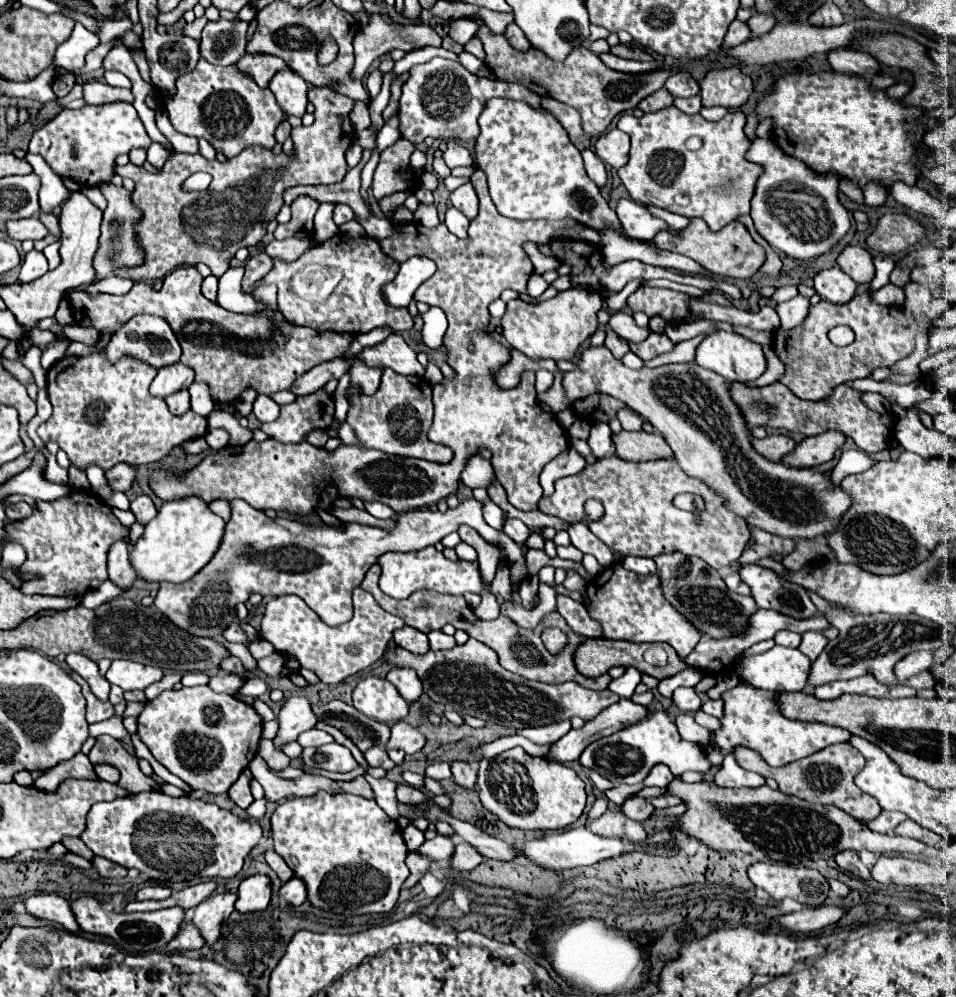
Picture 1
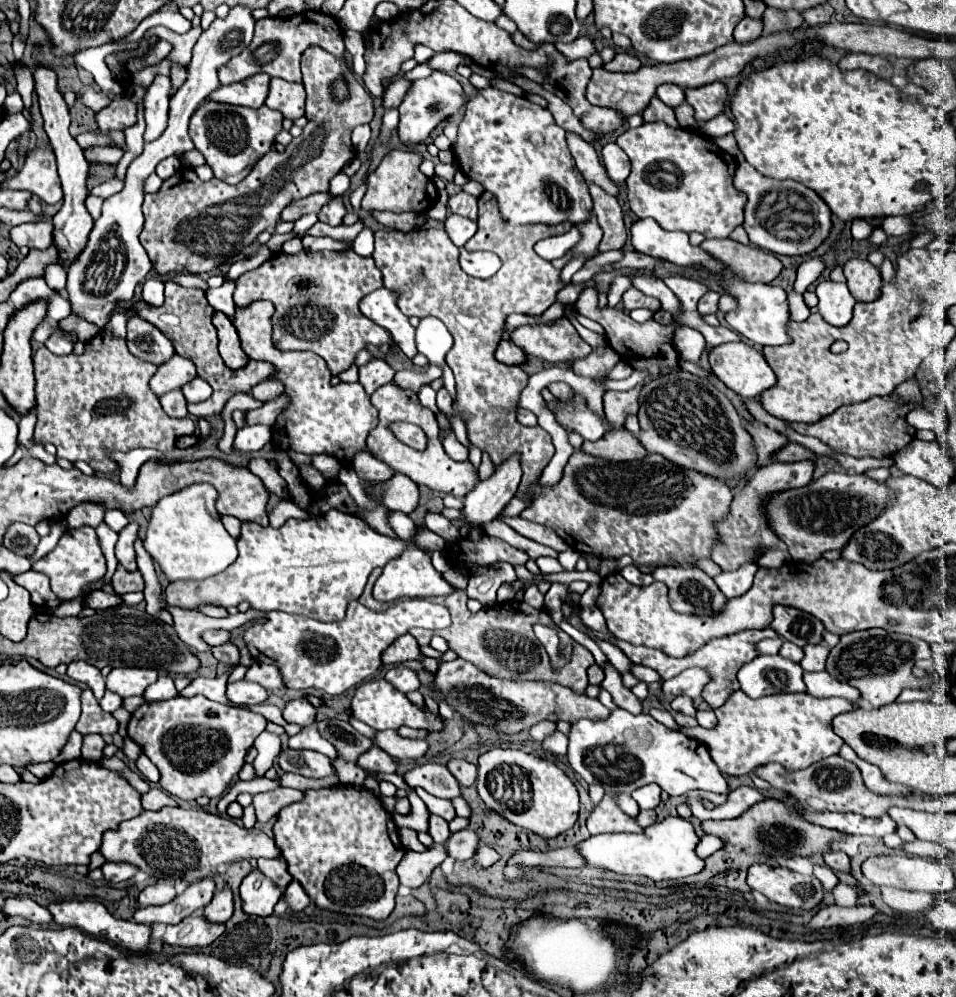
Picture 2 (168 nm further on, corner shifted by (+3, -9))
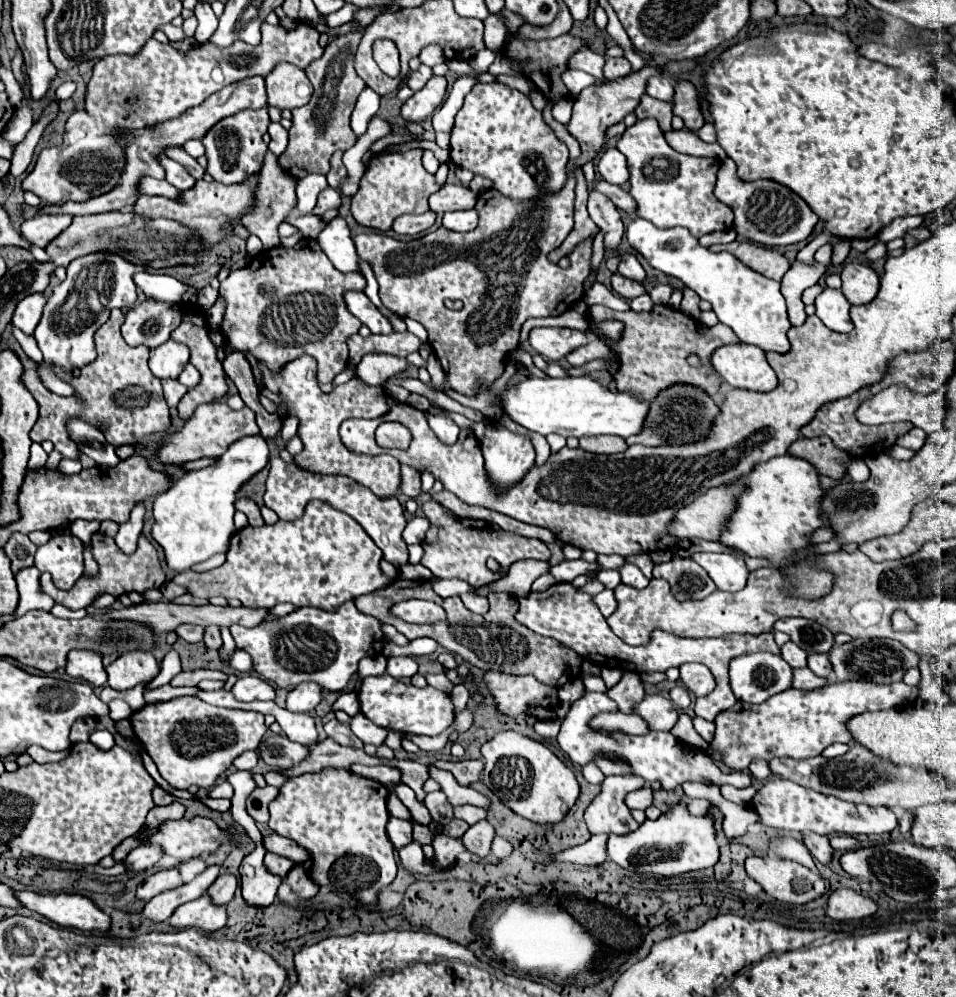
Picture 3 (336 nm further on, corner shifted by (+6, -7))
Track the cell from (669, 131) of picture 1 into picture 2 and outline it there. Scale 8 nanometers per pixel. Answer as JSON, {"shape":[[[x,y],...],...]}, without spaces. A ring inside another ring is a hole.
{"shape":[[[653,122],[625,130],[617,138],[617,144],[627,152],[631,160],[631,174],[625,184],[629,206],[637,214],[637,218],[655,218],[665,230],[701,232],[705,238],[727,238],[737,226],[743,224],[747,196],[733,186],[737,164],[729,154],[713,152],[711,140],[703,134],[683,128],[671,128],[665,122]]]}

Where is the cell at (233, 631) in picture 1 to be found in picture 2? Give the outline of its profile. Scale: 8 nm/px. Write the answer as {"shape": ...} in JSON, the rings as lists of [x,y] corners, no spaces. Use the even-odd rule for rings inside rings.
{"shape":[[[209,630],[209,632],[203,634],[203,640],[211,646],[221,646],[221,644],[231,640],[231,632],[227,632],[227,630]]]}

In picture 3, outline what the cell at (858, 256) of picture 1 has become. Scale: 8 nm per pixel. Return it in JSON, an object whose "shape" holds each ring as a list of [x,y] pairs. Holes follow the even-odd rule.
{"shape":[[[860,262],[844,264],[840,276],[842,294],[850,304],[870,304],[874,300],[874,294],[878,294],[880,286],[878,274]]]}

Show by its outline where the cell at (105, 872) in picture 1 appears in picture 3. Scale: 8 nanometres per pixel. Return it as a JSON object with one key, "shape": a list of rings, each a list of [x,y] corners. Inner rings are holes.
{"shape":[[[144,844],[144,846],[138,846],[136,850],[132,850],[124,862],[128,864],[128,868],[132,872],[142,872],[142,870],[154,866],[162,856],[164,856],[162,846],[158,846],[158,844]]]}

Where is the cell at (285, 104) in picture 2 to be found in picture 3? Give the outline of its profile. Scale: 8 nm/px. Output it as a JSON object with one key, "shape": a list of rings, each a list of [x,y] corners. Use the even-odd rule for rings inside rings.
{"shape":[[[280,62],[266,76],[266,90],[268,90],[268,104],[280,110],[300,108],[312,96],[312,86],[304,70],[288,62]]]}

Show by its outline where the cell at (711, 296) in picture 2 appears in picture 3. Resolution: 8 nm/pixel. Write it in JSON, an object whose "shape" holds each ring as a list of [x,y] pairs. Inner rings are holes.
{"shape":[[[684,288],[684,298],[682,298],[682,304],[680,304],[680,310],[682,310],[686,316],[690,316],[690,318],[694,318],[694,320],[700,318],[698,302],[700,302],[700,298],[698,298],[690,288]]]}

